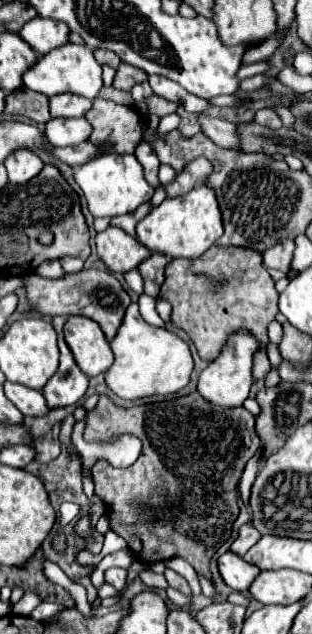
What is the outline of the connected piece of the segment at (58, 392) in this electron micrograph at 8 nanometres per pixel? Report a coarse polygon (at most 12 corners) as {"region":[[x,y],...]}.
{"region":[[60,342],[58,374],[42,388],[50,408],[76,404],[88,388],[70,348]]}

